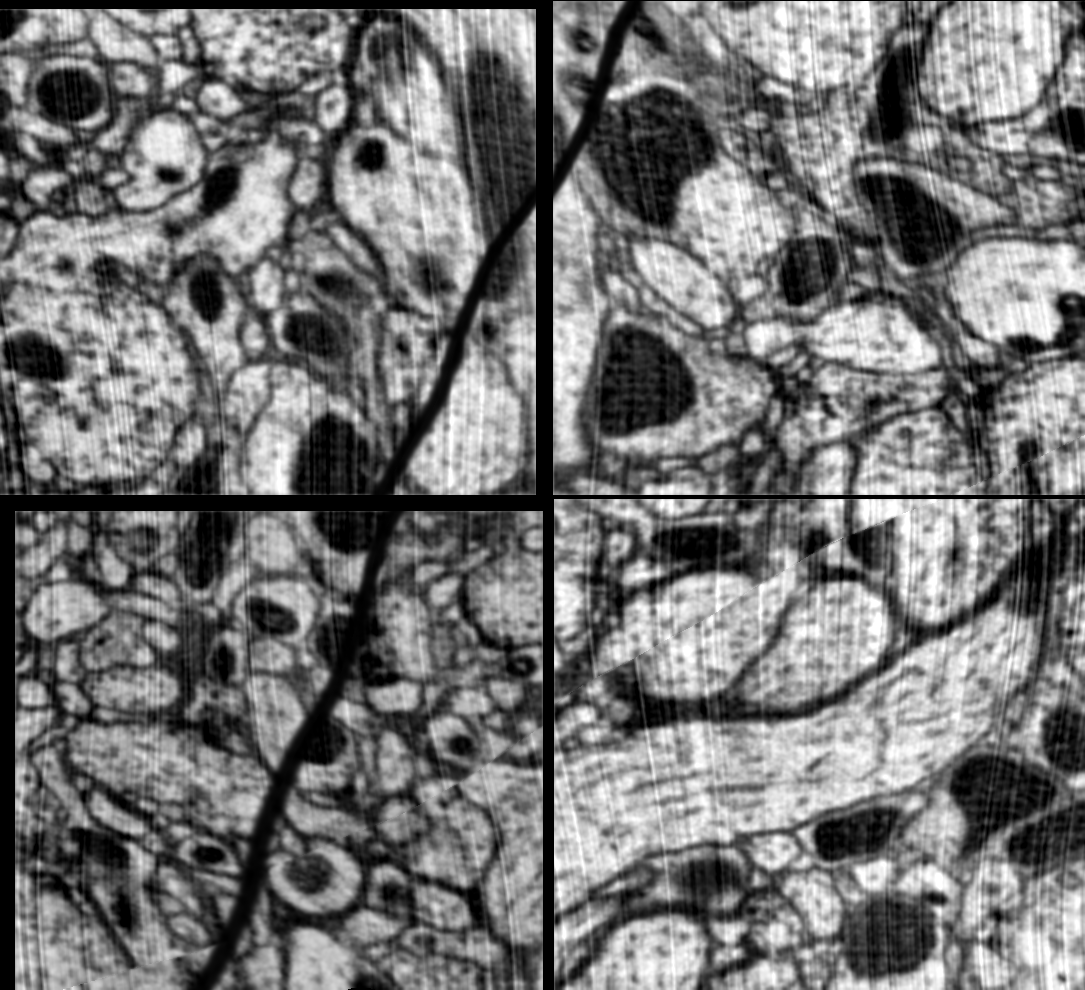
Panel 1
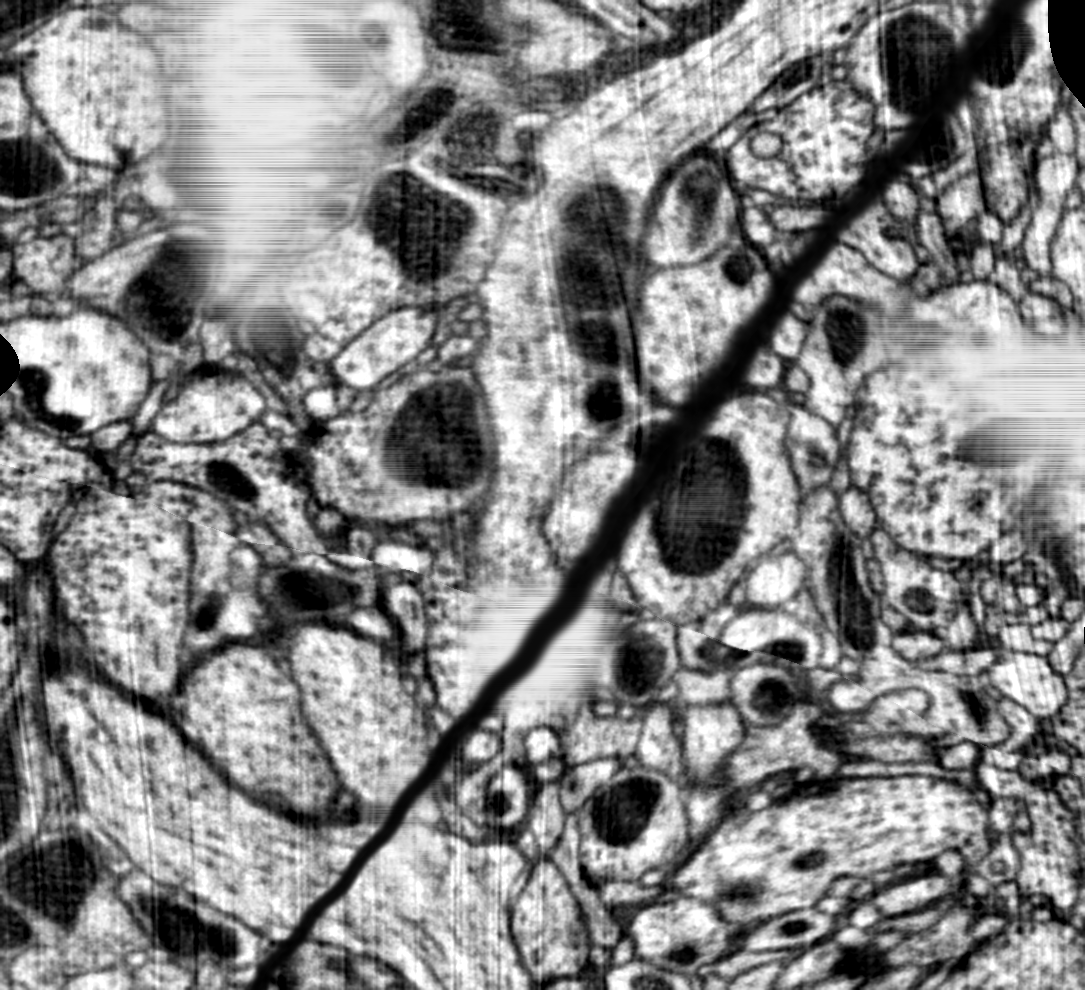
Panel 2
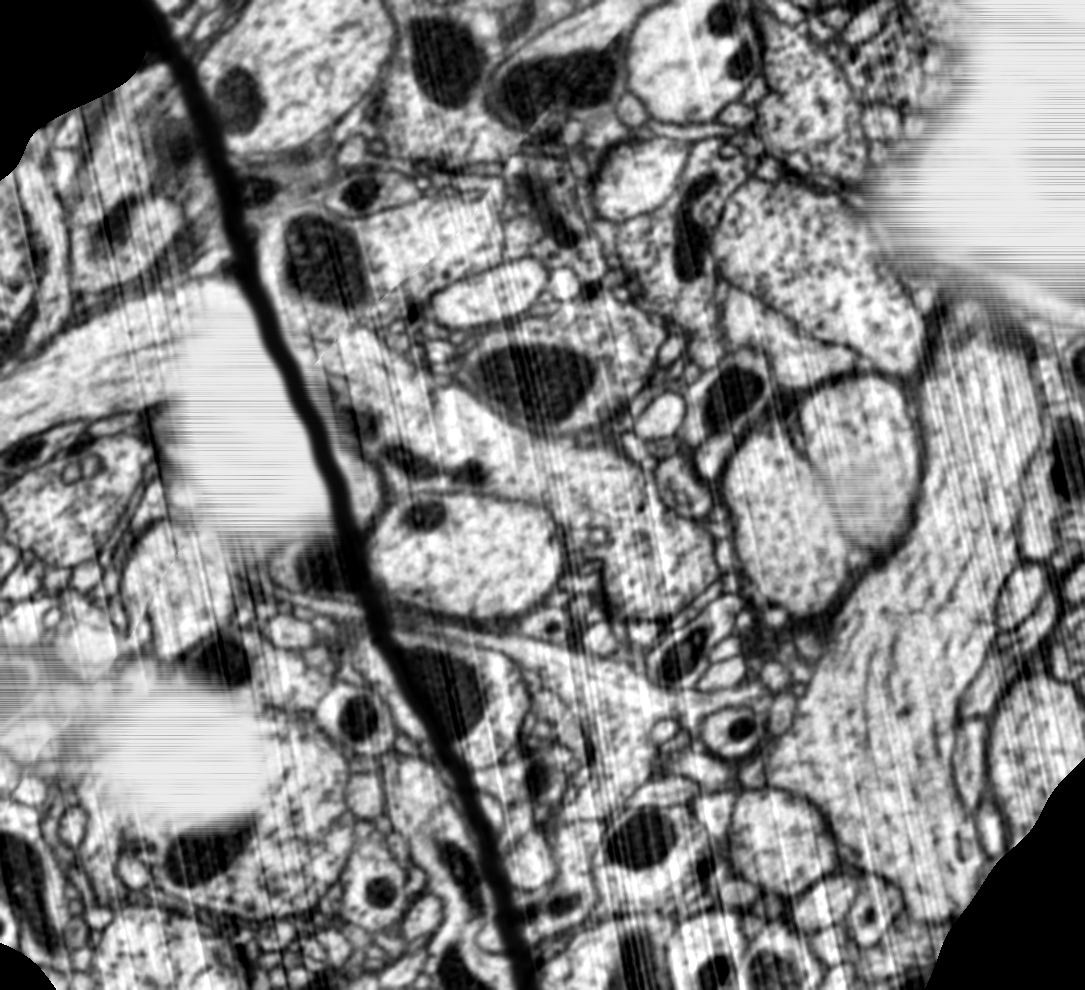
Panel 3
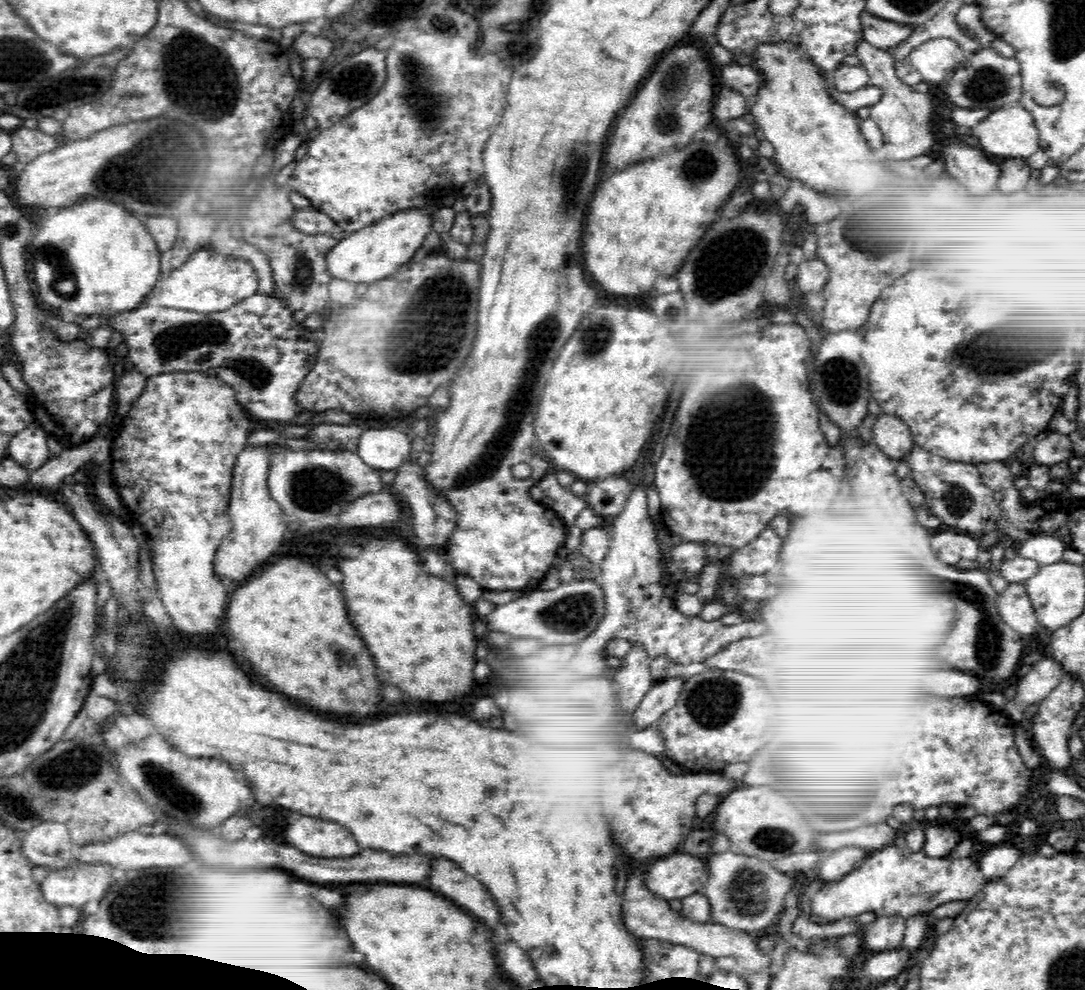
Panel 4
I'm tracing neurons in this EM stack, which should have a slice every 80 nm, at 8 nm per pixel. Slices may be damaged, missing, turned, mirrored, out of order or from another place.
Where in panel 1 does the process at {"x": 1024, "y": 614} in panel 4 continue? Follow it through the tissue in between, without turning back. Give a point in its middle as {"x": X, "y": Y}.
{"x": 66, "y": 668}

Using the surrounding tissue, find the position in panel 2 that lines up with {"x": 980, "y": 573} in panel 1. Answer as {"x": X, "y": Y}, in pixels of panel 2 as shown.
{"x": 96, "y": 622}

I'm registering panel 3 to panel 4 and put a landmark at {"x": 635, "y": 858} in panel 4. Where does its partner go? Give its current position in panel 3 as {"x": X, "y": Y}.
{"x": 831, "y": 866}

